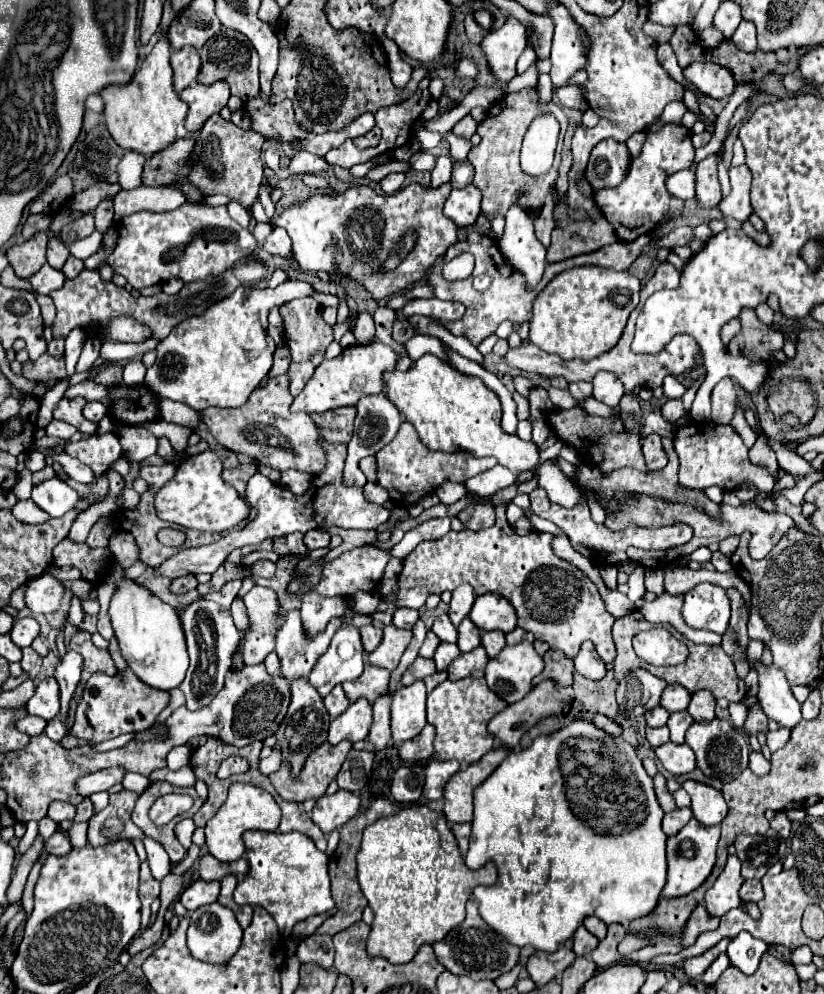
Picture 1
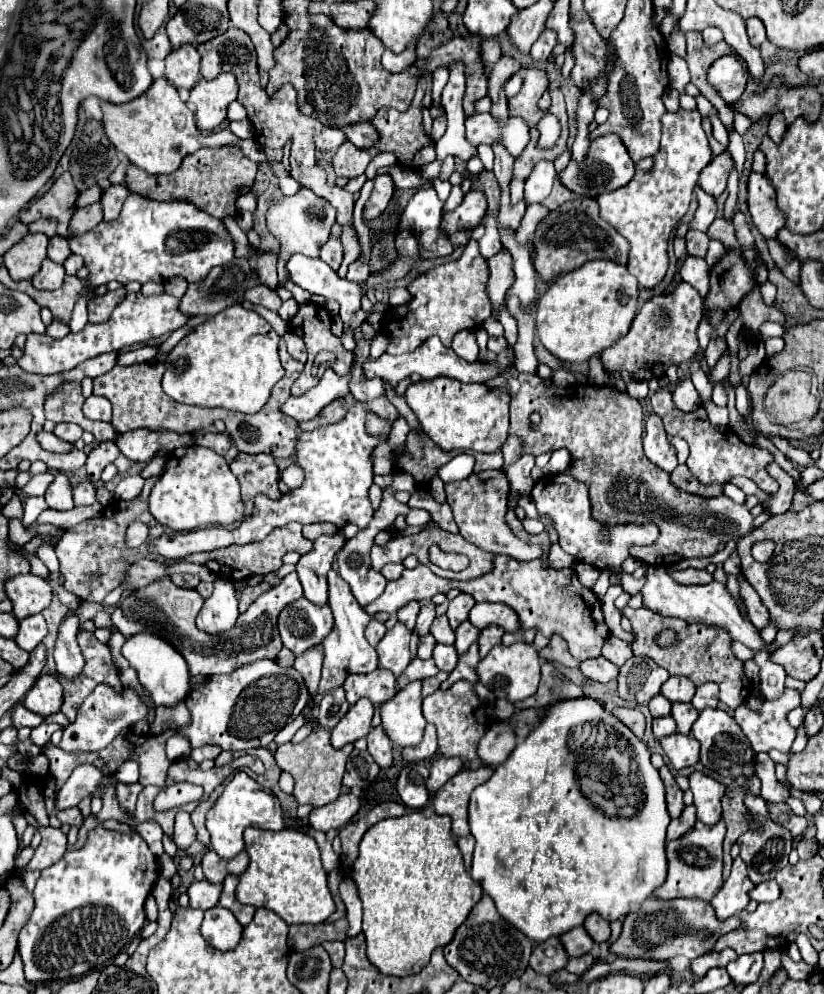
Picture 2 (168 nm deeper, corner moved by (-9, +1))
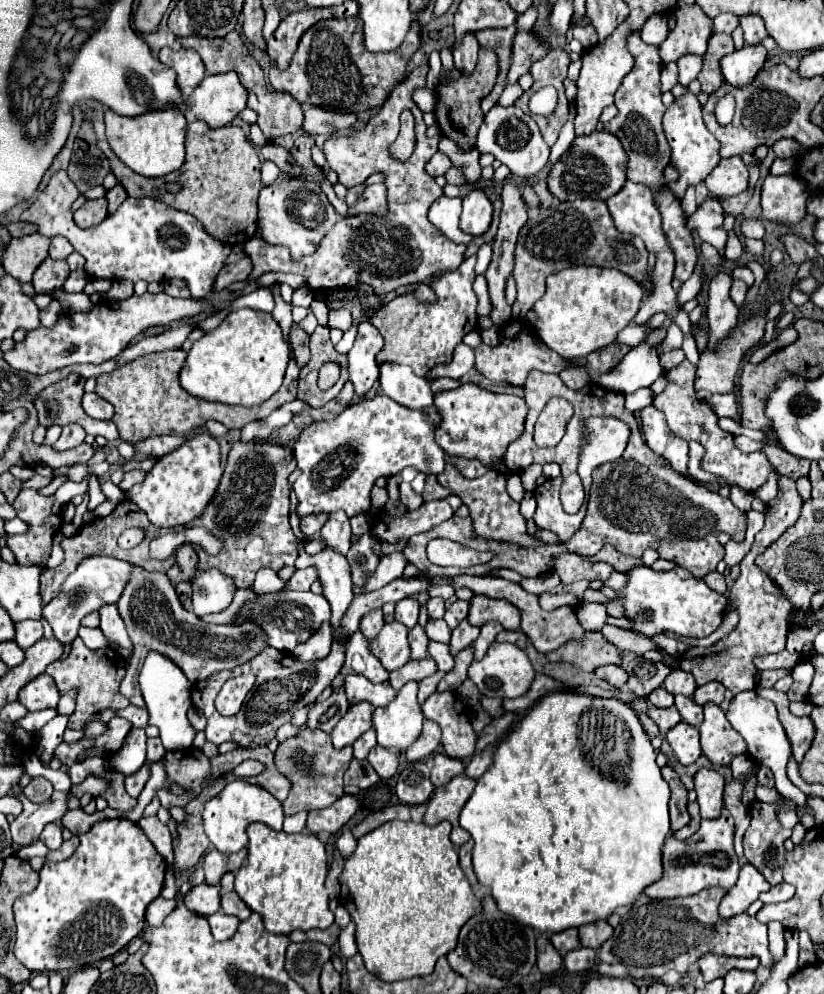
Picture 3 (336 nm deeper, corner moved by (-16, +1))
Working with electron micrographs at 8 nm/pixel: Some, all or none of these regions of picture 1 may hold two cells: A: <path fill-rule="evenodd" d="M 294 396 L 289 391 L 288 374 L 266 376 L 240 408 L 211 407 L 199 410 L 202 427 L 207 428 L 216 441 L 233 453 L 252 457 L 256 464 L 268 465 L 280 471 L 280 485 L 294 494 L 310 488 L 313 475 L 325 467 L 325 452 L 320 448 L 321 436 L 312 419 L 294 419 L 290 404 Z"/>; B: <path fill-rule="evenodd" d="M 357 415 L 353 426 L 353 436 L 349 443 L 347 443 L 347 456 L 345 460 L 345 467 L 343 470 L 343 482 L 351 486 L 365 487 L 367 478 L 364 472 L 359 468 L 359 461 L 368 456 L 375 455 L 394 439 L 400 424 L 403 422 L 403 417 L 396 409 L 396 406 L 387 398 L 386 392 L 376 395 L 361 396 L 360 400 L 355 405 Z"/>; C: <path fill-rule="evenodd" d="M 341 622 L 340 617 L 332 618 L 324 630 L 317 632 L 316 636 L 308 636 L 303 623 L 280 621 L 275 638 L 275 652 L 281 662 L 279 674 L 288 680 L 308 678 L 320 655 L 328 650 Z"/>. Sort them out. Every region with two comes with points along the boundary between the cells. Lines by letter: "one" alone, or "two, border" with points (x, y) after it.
A: two, border (281, 472), (287, 468), (293, 468), (307, 472), (311, 476)
B: one
C: one

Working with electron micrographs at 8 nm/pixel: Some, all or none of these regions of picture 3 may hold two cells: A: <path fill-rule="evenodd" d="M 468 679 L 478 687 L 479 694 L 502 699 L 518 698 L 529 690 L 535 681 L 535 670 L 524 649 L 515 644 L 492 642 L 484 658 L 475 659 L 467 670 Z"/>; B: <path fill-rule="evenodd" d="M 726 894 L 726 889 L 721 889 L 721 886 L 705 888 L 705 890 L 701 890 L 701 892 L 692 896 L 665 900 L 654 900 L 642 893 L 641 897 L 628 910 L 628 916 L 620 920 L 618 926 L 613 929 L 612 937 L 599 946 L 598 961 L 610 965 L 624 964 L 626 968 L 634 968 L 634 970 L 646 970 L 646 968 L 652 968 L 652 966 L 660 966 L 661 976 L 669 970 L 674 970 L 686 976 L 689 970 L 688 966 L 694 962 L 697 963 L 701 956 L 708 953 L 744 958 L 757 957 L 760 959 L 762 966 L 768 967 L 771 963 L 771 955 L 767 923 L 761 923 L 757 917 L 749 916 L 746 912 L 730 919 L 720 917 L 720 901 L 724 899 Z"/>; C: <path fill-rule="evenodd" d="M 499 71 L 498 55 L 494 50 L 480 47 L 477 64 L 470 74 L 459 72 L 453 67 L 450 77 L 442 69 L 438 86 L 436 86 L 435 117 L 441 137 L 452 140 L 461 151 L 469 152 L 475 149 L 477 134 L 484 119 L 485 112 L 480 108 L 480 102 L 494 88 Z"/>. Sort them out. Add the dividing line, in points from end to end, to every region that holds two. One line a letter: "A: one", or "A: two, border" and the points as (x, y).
A: one
B: one
C: one

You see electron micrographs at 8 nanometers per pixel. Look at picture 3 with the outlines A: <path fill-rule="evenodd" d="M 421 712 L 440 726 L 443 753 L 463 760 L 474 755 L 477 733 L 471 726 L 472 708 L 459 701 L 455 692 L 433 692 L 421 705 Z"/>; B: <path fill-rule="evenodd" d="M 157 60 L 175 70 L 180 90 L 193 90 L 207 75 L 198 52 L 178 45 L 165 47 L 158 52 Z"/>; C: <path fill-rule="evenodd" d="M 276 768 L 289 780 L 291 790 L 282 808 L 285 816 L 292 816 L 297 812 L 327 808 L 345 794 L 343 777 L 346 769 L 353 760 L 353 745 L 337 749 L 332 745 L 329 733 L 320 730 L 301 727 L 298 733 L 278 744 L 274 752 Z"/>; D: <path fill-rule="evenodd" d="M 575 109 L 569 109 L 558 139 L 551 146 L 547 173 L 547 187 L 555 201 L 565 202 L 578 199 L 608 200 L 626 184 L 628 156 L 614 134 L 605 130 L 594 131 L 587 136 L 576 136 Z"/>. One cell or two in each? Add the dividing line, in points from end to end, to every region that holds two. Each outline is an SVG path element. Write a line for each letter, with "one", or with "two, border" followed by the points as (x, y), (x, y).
A: one
B: one
C: one
D: two, border (576, 136), (558, 160), (549, 166)

